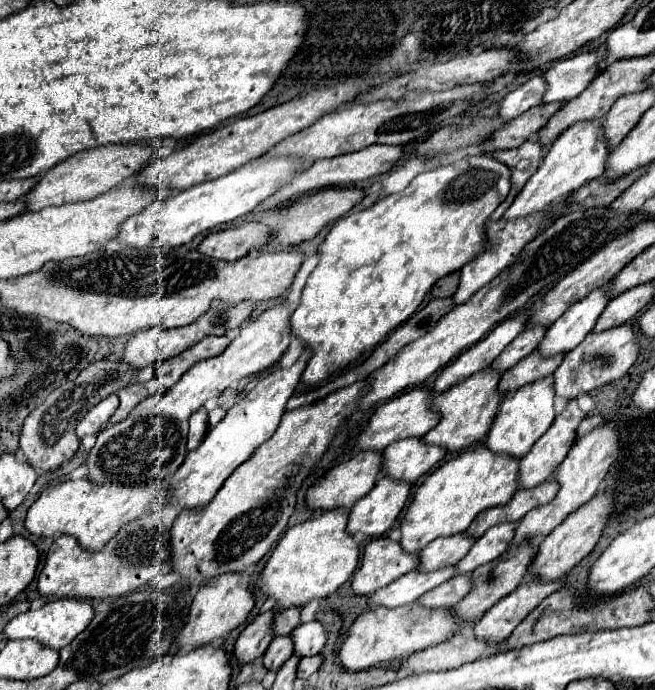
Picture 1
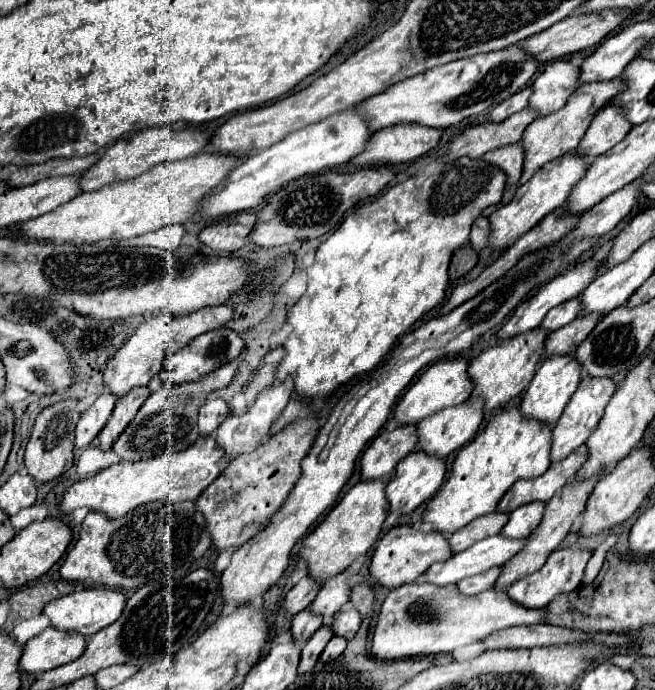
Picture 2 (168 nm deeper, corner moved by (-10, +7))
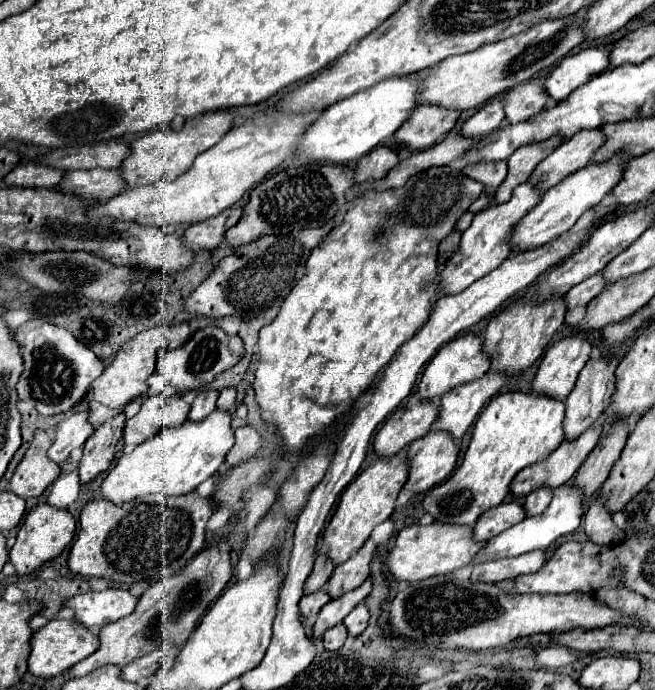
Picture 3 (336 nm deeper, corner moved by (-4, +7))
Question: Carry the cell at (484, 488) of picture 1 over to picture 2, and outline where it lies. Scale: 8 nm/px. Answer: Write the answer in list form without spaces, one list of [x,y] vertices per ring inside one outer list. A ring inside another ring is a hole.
[[[519,406],[497,410],[487,428],[471,444],[463,446],[453,460],[449,480],[437,490],[423,510],[423,522],[429,522],[439,534],[453,534],[471,520],[495,512],[497,502],[517,480],[531,480],[549,468],[551,426],[519,416]]]

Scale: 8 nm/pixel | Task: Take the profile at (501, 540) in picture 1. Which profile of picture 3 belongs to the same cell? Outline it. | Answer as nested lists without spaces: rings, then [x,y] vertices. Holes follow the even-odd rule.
[[[545,486],[533,490],[533,494],[529,494],[529,496],[527,496],[527,502],[525,502],[527,516],[537,516],[537,514],[541,514],[541,512],[549,506],[551,496],[553,496],[553,490],[549,490],[549,488],[545,488]]]

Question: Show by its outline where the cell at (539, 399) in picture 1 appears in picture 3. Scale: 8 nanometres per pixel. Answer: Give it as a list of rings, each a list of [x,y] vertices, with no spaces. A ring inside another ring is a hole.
[[[581,334],[565,336],[563,340],[551,344],[533,380],[533,392],[537,390],[537,394],[565,400],[573,390],[579,372],[587,364],[591,348],[591,340]]]

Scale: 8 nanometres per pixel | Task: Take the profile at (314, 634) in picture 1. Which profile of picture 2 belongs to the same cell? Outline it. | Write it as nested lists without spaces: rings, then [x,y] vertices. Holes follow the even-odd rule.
[[[345,606],[343,610],[339,610],[339,614],[333,616],[333,620],[329,622],[333,636],[341,636],[345,640],[351,640],[355,636],[355,632],[359,630],[359,612],[351,606]]]

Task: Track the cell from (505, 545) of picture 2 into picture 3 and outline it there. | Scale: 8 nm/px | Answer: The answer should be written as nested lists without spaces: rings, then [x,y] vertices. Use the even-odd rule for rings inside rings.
[[[563,484],[561,488],[553,490],[553,500],[547,506],[547,510],[539,516],[533,518],[525,518],[523,522],[519,522],[517,526],[501,532],[499,536],[491,538],[487,542],[487,546],[477,554],[477,558],[473,560],[473,566],[479,562],[487,562],[487,560],[495,560],[495,558],[507,558],[507,556],[517,556],[529,550],[547,550],[559,536],[569,534],[573,530],[577,530],[577,526],[581,524],[581,516],[583,516],[583,490],[575,484]]]

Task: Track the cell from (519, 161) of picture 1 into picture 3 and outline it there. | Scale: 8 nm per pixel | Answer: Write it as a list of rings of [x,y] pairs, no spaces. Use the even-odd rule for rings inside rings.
[[[501,160],[501,162],[479,162],[479,164],[469,164],[463,168],[463,174],[467,174],[469,178],[481,182],[485,186],[483,190],[483,196],[485,198],[479,198],[475,200],[469,210],[471,212],[479,212],[481,206],[489,204],[495,196],[495,190],[499,188],[499,184],[505,180],[507,176],[507,162]]]

